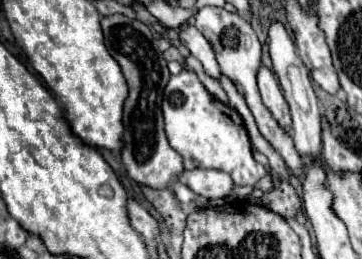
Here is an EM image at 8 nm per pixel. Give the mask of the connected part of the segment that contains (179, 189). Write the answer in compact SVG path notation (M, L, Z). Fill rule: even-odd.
M176 182L173 186L173 190L177 199L179 199L181 203L193 203L193 201L197 199L197 195L180 182Z

